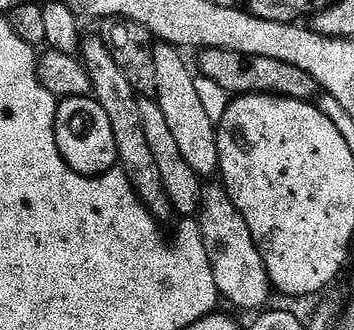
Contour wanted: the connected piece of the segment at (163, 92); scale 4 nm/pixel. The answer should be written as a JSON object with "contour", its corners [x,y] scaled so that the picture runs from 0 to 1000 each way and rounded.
{"contour":[[[449,127],[449,130],[441,130],[435,136],[435,142],[429,142],[427,170],[429,170],[432,182],[438,185],[438,206],[441,206],[441,291],[438,291],[438,303],[446,306],[446,315],[452,321],[452,333],[455,333],[458,345],[466,352],[469,379],[477,382],[480,403],[489,406],[492,427],[500,430],[503,452],[511,455],[511,470],[517,479],[523,479],[523,491],[531,494],[531,503],[537,503],[542,518],[548,518],[554,533],[559,533],[562,539],[579,539],[579,533],[596,533],[596,530],[599,530],[596,536],[605,536],[610,530],[610,524],[616,524],[616,518],[619,518],[619,458],[613,455],[613,418],[607,415],[607,406],[613,397],[613,376],[610,376],[610,367],[602,361],[602,352],[599,352],[599,364],[596,364],[593,345],[585,342],[582,321],[573,318],[571,297],[562,294],[562,267],[556,258],[551,258],[554,233],[545,227],[545,218],[542,218],[545,233],[540,233],[540,218],[534,209],[528,209],[525,188],[517,185],[511,173],[506,173],[506,164],[511,164],[508,148],[503,142],[494,142],[486,133]]]}

